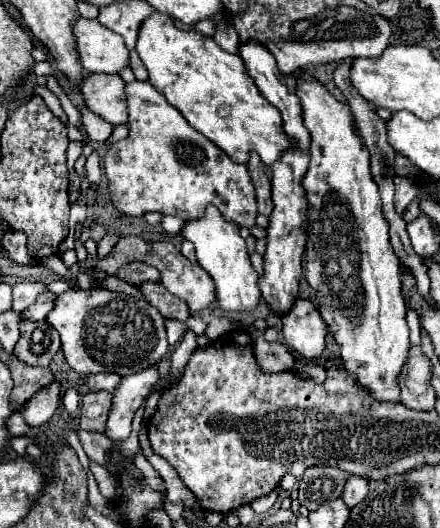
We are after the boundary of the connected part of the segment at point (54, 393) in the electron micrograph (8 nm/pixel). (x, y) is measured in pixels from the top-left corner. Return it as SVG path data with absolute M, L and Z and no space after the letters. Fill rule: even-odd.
M52 380L52 384L44 386L40 392L32 396L32 400L20 410L20 414L30 426L40 426L52 418L58 404L60 404L60 384L58 380Z

